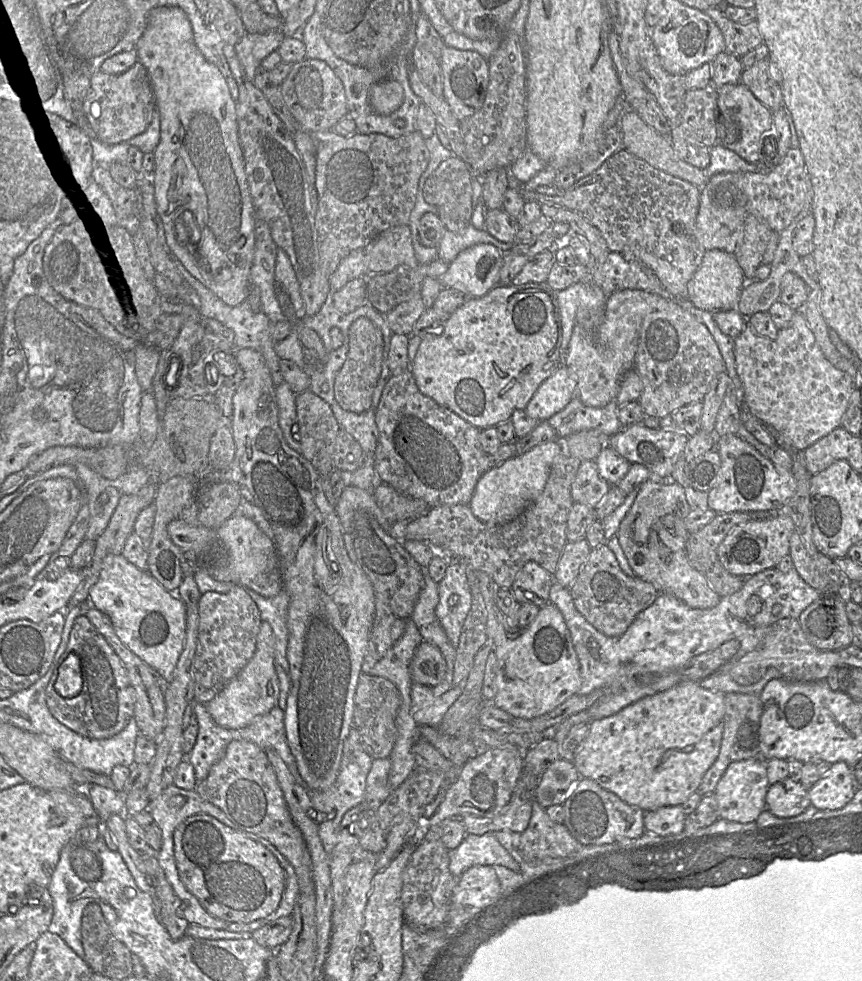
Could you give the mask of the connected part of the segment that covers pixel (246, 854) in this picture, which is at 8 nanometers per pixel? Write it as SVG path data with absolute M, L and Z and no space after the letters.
M207 814L185 819L174 832L174 854L179 877L212 916L233 923L250 923L267 917L278 907L285 873L262 844Z

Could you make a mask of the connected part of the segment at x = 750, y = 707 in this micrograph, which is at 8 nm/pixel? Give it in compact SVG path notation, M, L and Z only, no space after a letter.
M731 692L725 693L723 699L723 734L719 754L701 780L698 788L701 795L709 795L715 792L718 781L730 763L745 759L760 759L758 741L758 703L756 695Z

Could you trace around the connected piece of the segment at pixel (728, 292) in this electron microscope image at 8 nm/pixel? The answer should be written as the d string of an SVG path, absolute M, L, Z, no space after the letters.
M718 249L708 250L704 252L701 265L688 282L687 299L704 311L736 310L741 292L747 282L733 254Z

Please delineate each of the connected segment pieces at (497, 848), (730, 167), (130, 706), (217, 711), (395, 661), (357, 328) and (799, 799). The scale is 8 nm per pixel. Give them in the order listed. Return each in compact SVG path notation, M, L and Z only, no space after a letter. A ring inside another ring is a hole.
M488 832L482 835L467 833L458 847L448 850L448 856L449 870L451 874L457 879L465 870L476 865L502 865L514 872L518 872L520 869L519 864L498 842L492 832Z
M716 143L710 147L710 163L703 169L706 183L711 177L723 172L757 172L764 163L748 163L734 151Z
M84 614L75 619L67 648L59 659L58 667L54 669L45 692L46 704L51 714L67 728L87 738L108 739L114 737L120 733L127 726L130 719L134 717L135 690L129 680L127 670L103 635L91 624ZM70 654L75 654L80 659L83 684L79 694L72 698L64 698L57 693L55 683L59 673L59 666Z
M261 621L256 636L256 648L247 664L208 702L206 708L213 721L227 729L240 729L249 725L256 717L277 706L279 681L274 668L273 631L268 622Z
M406 619L402 636L370 672L365 674L389 680L396 686L402 699L411 699L413 682L410 675L410 663L422 641L423 639L412 619Z
M366 317L356 319L349 328L346 359L334 379L334 398L341 408L354 413L371 409L372 395L381 375L383 351L380 329Z
M789 777L768 787L764 810L777 817L791 817L801 813L808 805L807 790Z

